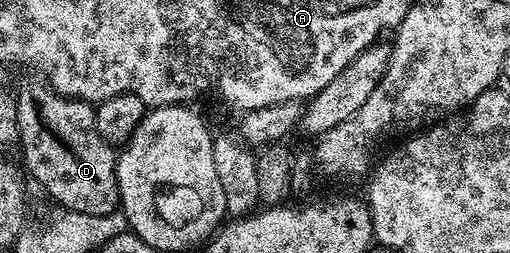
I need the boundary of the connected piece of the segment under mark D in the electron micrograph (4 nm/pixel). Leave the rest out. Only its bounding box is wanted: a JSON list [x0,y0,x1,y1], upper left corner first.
[17,74,120,215]

